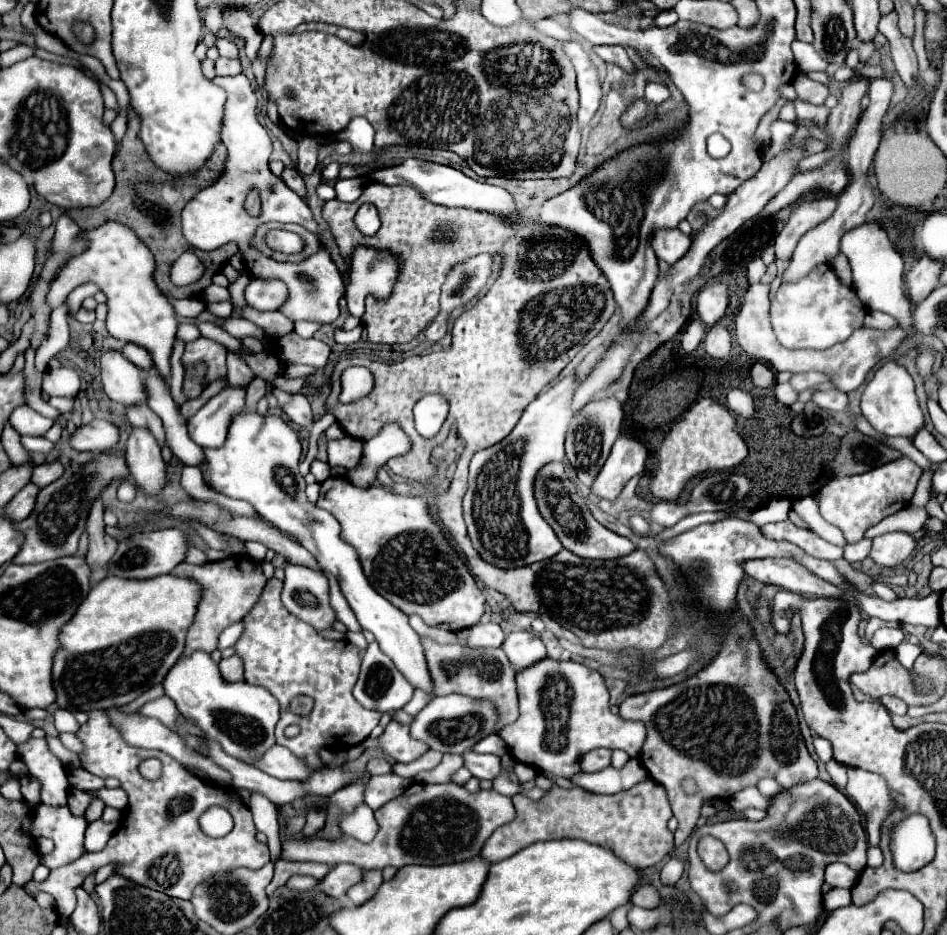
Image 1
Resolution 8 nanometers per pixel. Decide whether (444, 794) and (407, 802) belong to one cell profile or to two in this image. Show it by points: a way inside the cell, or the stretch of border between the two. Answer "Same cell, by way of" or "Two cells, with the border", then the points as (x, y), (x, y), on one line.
Same cell, by way of (441, 792)

